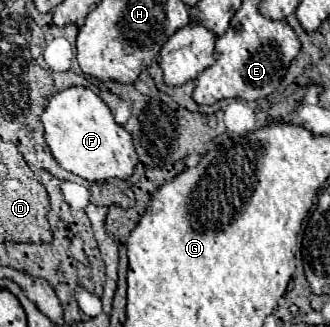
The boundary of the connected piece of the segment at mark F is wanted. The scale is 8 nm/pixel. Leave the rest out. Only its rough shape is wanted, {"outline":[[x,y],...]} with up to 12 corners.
{"outline":[[89,89],[41,115],[55,161],[89,183],[127,181],[131,135]]}

